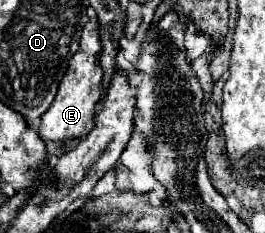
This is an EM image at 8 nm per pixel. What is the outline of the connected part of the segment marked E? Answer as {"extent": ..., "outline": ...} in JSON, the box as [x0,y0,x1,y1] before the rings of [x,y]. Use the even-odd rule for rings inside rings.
{"extent":[38,19,102,141],"outline":[[[90,19],[82,29],[82,41],[76,55],[70,59],[70,65],[60,81],[58,95],[50,109],[40,117],[38,133],[44,141],[74,141],[90,133],[94,127],[96,103],[102,97],[102,67],[98,63],[98,53],[102,51],[102,37],[100,37],[100,23],[98,19]]]}

